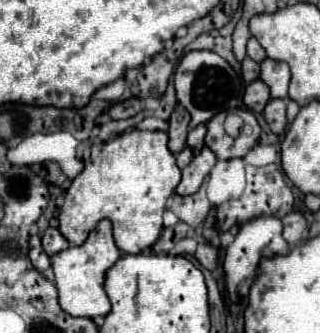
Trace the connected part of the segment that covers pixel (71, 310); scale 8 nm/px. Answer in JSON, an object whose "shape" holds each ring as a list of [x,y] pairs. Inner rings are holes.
{"shape":[[[108,219],[100,221],[82,245],[70,245],[68,249],[52,257],[54,283],[58,289],[60,307],[72,317],[96,317],[110,311],[110,301],[104,293],[104,273],[120,259],[120,249],[112,239],[112,223]]]}

